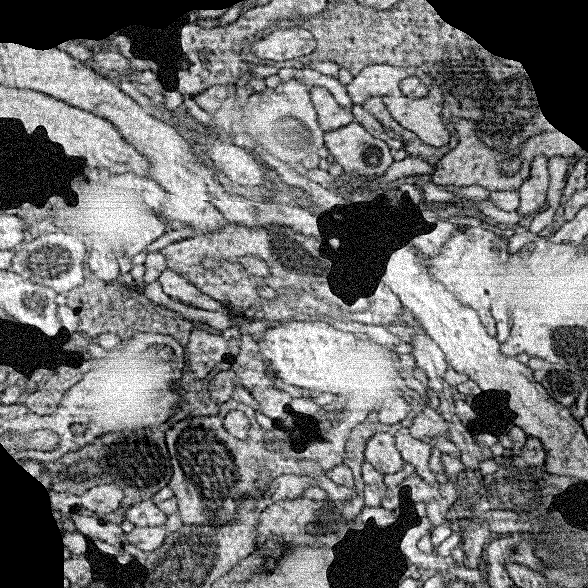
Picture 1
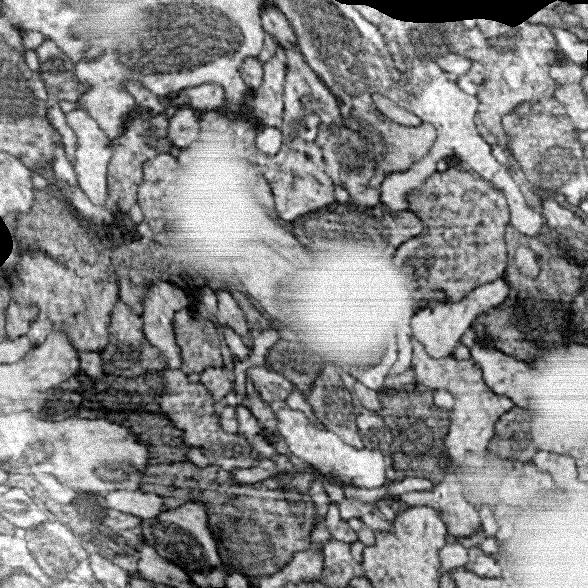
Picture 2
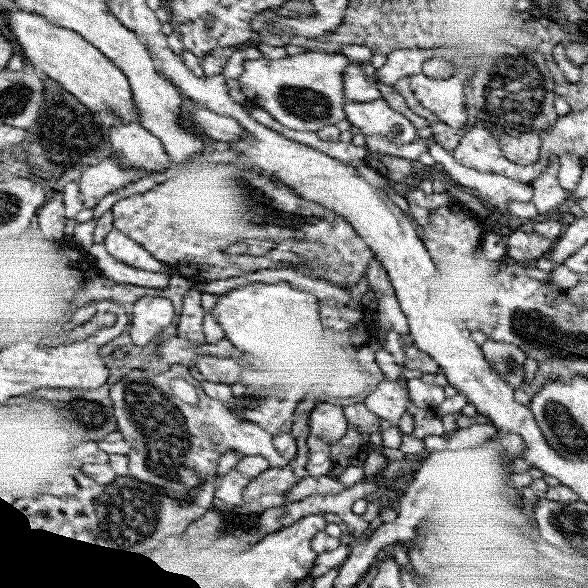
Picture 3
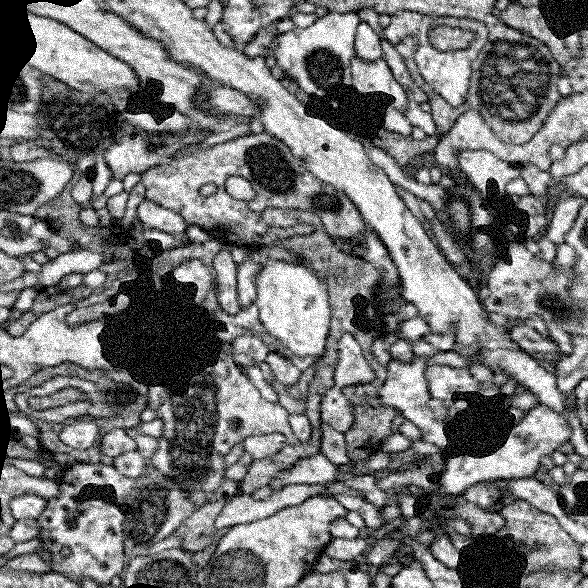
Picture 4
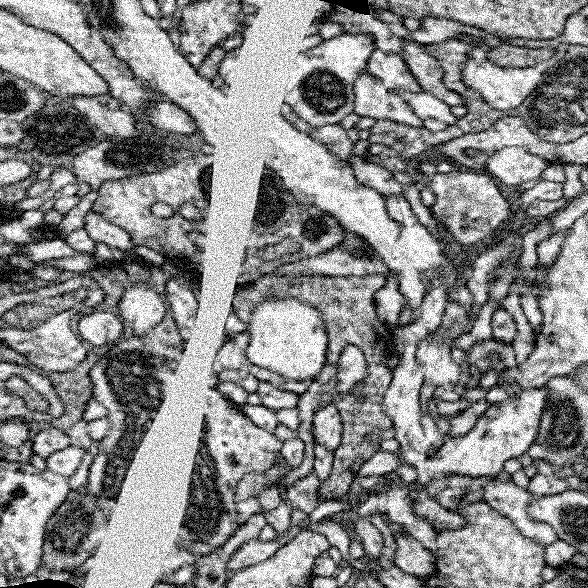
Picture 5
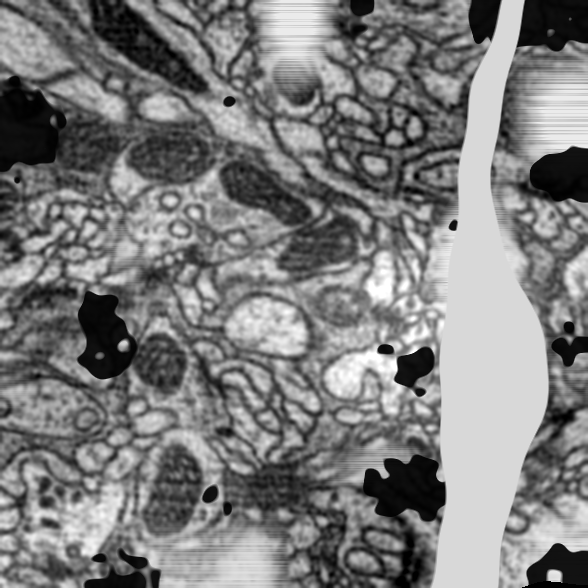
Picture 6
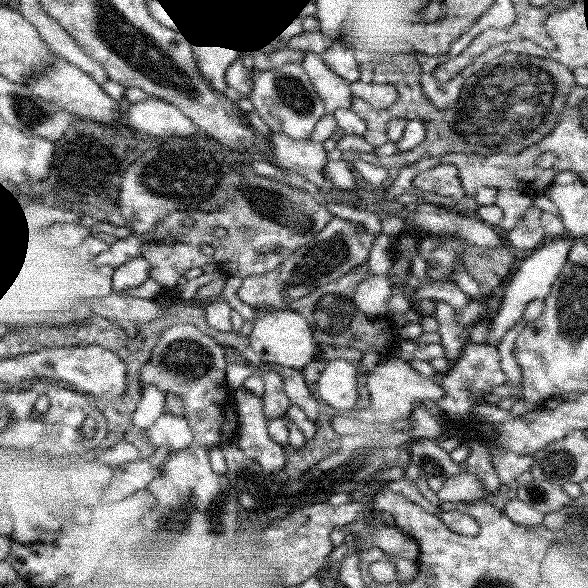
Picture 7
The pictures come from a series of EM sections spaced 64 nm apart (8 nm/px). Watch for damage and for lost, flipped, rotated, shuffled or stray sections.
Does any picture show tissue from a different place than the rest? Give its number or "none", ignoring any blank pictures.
2

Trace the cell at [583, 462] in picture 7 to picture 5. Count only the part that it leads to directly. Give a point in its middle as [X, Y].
[570, 422]

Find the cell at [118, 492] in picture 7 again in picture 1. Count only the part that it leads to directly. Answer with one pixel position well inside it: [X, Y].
[147, 539]

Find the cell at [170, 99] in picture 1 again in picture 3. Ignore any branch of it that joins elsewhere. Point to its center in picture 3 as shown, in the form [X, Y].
[174, 41]

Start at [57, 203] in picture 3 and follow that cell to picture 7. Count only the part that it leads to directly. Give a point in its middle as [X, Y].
[63, 236]

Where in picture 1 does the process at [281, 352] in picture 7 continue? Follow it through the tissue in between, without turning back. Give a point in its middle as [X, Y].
[308, 354]

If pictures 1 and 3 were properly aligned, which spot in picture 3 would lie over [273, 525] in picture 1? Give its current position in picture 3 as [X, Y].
[221, 493]

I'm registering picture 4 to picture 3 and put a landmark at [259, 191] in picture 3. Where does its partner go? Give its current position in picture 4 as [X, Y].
[283, 164]

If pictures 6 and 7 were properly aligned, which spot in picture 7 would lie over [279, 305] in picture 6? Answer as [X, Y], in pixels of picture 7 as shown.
[290, 313]

